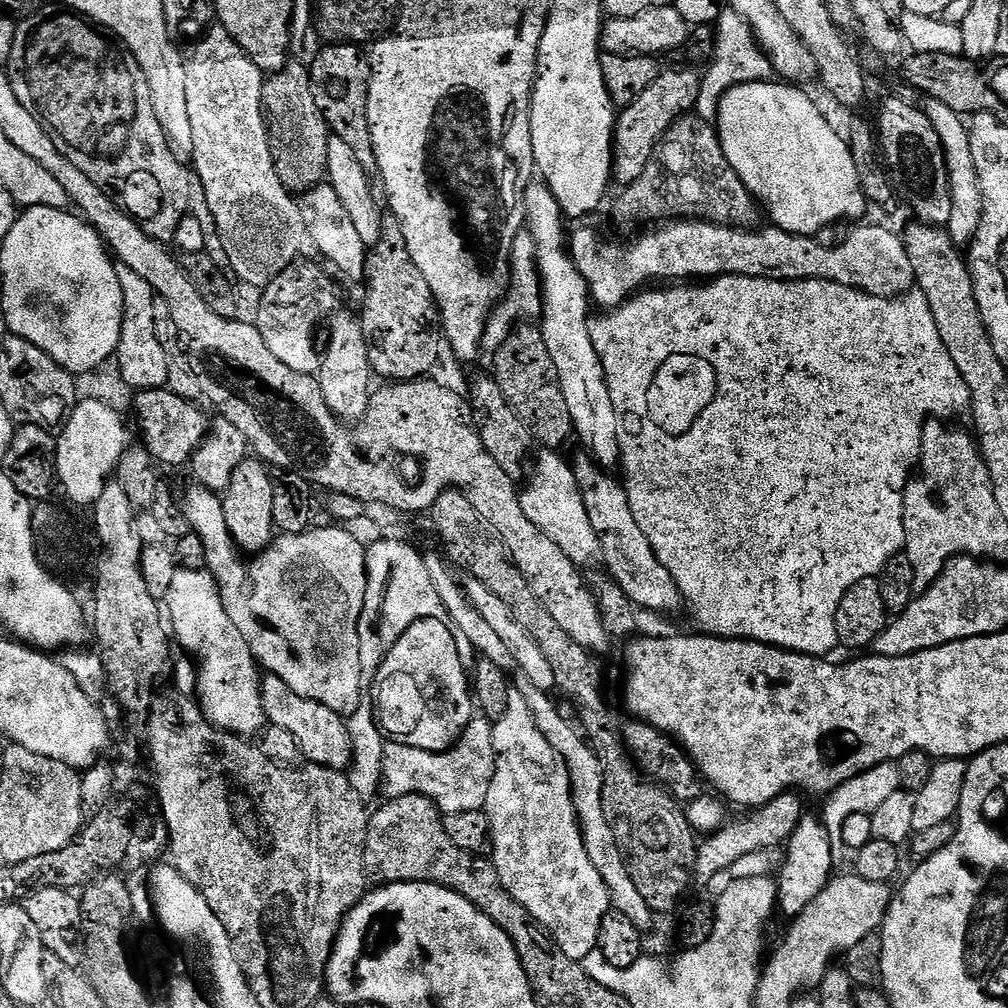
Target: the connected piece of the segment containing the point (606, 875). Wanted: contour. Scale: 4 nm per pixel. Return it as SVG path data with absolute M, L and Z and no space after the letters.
M517 671L514 678L515 691L524 699L538 730L542 730L542 738L550 742L554 750L556 759L560 761L562 767L568 772L568 780L572 784L572 801L576 817L580 819L580 833L586 846L586 854L590 854L590 862L602 874L602 880L608 887L609 901L616 900L640 900L638 889L634 882L630 882L630 874L624 865L624 855L614 838L614 830L610 830L610 822L606 822L606 810L602 810L602 778L601 768L598 766L597 759L594 758L592 749L579 727L571 719L564 720L562 713L556 709L556 704L551 699L549 693L538 690L526 674Z

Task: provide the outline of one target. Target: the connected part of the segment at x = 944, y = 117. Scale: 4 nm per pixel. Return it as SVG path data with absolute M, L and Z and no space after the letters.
M928 100L923 105L923 110L926 118L930 118L930 126L934 126L938 142L942 142L942 150L946 154L946 170L950 178L952 199L950 222L946 230L957 246L967 246L976 236L978 226L982 226L982 186L978 182L978 166L974 166L974 154L970 150L969 125L961 113L950 110L950 106L937 100Z

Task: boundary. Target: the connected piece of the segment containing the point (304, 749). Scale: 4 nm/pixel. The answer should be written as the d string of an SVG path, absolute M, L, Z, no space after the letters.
M271 674L263 677L262 695L267 723L271 726L282 726L282 730L290 730L305 761L337 770L349 767L352 741L348 738L348 728L341 713L330 710L330 706L322 706L322 702L314 702L302 698L302 694L294 694L294 690L290 690L290 686L282 682L282 678Z

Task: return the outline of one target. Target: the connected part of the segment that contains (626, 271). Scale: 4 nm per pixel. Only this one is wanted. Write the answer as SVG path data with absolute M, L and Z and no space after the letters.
M677 218L661 223L653 232L644 232L637 240L632 240L629 244L607 244L598 233L592 228L580 228L576 233L571 233L570 236L570 255L572 261L576 263L576 269L582 274L582 278L588 283L588 291L591 299L596 300L601 304L601 309L611 310L619 308L625 300L637 295L645 287L644 284L647 280L664 280L660 282L688 282L693 278L715 278L718 276L753 276L754 278L770 278L771 280L825 280L826 282L834 282L842 286L850 286L851 288L858 289L859 292L865 292L871 296L886 296L895 298L904 295L915 285L916 275L914 274L914 266L910 266L910 254L906 252L906 246L903 239L899 235L896 236L888 228L856 228L848 237L845 238L844 244L840 244L837 248L827 248L824 244L819 244L819 239L816 236L799 236L793 232L787 232L775 226L767 226L768 228L761 227L759 230L751 228L733 228L731 224L712 224L709 220L685 220Z

